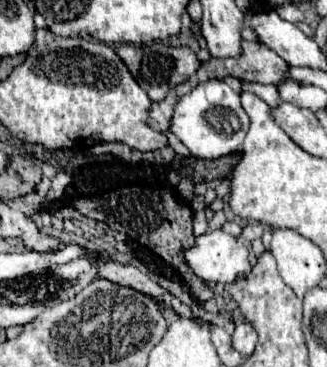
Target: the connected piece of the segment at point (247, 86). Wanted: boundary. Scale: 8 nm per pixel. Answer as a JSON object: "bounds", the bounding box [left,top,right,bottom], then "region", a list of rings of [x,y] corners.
{"bounds":[243,82,281,108],"region":[[[243,82],[243,90],[249,90],[249,92],[255,92],[263,102],[267,102],[271,108],[279,106],[281,98],[279,98],[279,92],[277,92],[277,86],[271,84],[271,86],[263,86],[263,84],[251,84],[251,82]]]}

